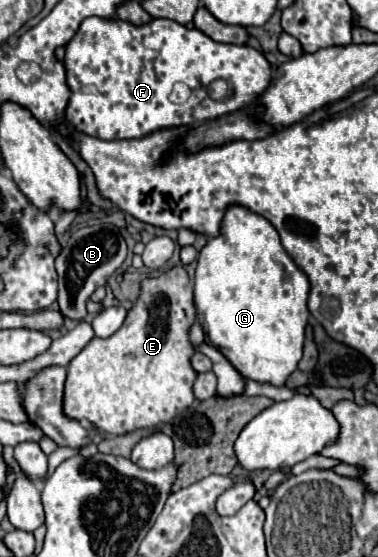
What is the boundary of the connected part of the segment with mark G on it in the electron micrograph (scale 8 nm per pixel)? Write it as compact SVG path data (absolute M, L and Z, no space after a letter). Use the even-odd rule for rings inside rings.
M240 204L228 206L218 236L208 238L198 254L194 276L194 304L206 340L210 340L212 346L216 346L244 378L284 386L286 378L298 368L304 346L304 328L310 318L306 306L308 290L310 282L306 274L282 248L276 228L264 216L250 212ZM284 274L290 274L290 280L286 280Z

